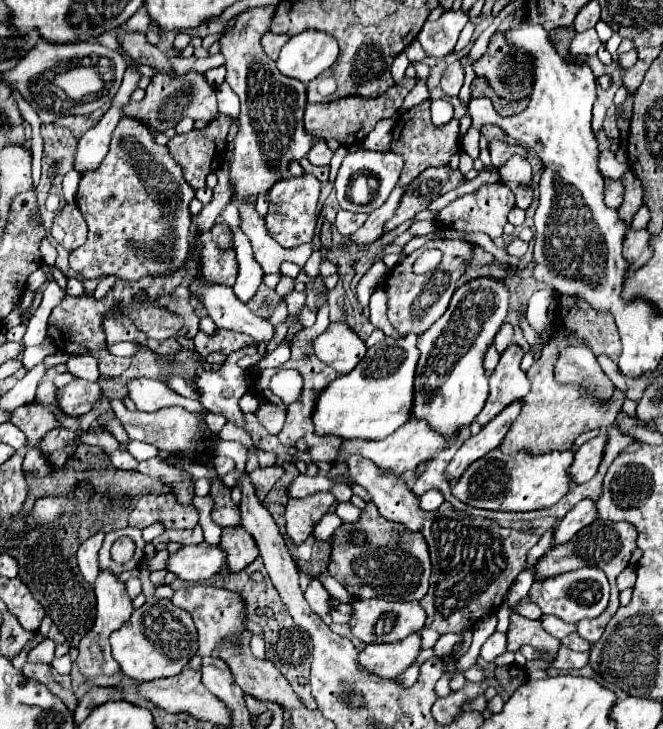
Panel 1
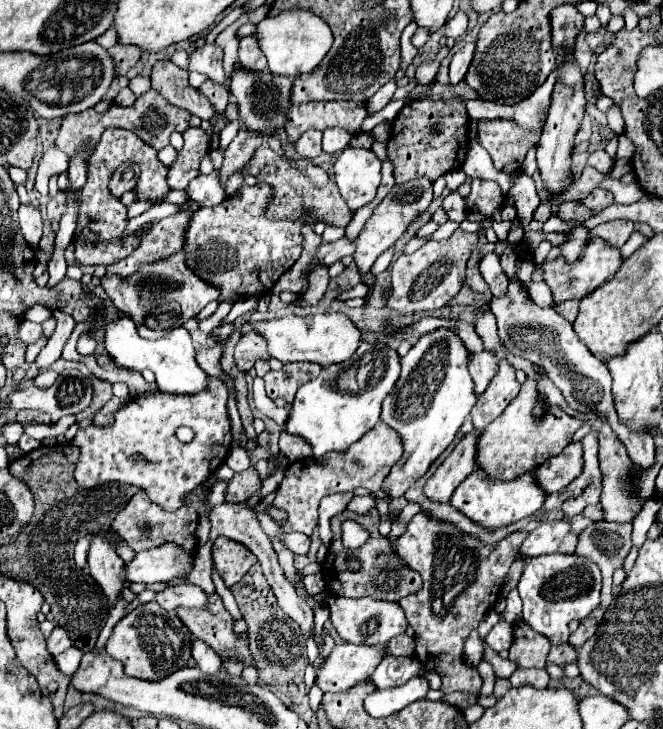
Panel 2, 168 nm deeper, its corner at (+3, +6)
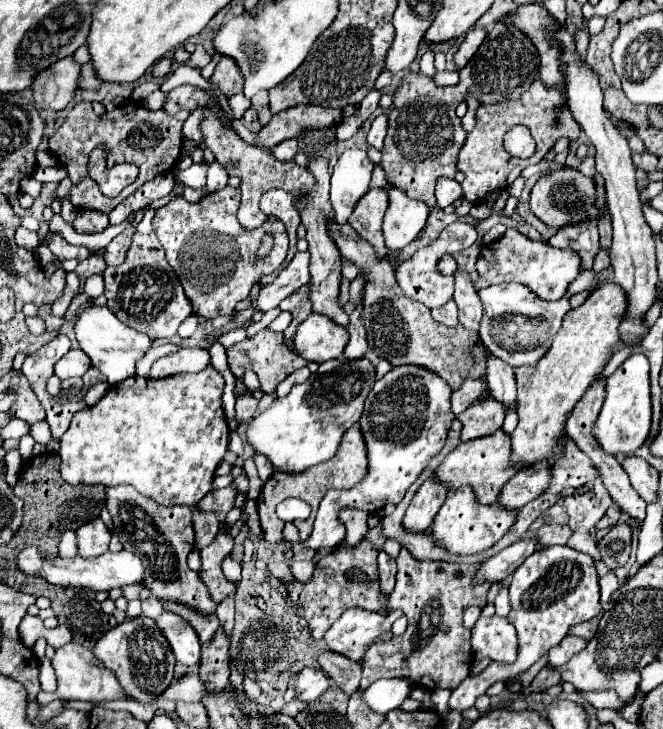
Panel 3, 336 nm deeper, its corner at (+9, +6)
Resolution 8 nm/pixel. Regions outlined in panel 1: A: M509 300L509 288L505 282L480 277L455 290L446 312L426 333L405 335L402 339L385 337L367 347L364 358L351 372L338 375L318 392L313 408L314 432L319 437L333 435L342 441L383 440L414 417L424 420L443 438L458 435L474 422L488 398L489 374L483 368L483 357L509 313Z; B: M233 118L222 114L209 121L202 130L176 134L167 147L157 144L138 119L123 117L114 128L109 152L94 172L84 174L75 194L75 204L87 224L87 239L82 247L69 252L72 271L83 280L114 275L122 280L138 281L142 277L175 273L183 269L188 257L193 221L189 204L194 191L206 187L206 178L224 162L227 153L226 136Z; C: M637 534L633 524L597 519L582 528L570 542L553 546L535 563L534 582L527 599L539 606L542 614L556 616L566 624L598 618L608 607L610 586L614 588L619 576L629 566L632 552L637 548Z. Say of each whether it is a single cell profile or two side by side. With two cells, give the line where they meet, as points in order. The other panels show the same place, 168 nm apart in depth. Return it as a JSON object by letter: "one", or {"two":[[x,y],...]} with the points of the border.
{"A":{"two":[[418,335],[415,343],[418,356],[412,384],[410,417]]},"B":{"two":[[167,147],[170,155],[181,168],[183,179],[193,191]]},"C":{"two":[[535,577],[552,576],[582,566],[597,566],[605,574],[610,585]]}}

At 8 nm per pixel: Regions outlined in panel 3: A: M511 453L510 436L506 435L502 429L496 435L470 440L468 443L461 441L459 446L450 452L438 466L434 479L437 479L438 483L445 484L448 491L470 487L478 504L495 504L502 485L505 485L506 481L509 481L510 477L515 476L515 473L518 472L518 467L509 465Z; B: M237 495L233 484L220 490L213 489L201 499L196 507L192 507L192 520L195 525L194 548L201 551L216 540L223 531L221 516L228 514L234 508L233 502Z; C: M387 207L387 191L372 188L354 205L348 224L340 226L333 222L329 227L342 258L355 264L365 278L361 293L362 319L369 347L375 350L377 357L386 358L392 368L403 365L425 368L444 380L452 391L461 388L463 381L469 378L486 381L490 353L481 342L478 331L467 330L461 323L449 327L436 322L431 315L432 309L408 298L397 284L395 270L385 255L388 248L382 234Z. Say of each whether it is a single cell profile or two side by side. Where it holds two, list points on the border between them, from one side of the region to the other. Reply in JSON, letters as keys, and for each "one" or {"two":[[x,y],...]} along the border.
{"A":"one","B":{"two":[[195,507],[200,511],[213,511],[221,515]]},"C":{"two":[[348,222],[380,256],[385,256]]}}

